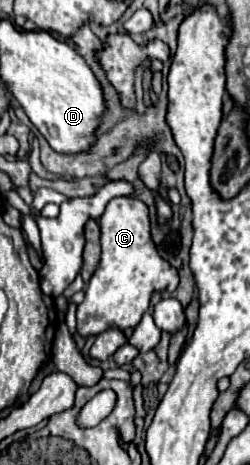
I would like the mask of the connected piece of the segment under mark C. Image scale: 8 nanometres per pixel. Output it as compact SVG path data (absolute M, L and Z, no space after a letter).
M124 196L112 198L100 218L100 230L100 262L92 278L88 280L84 300L78 304L76 310L78 334L84 338L98 336L100 332L110 328L136 328L142 320L142 314L150 308L152 292L174 292L180 280L178 270L160 258L150 238L148 206L140 200L124 200Z

